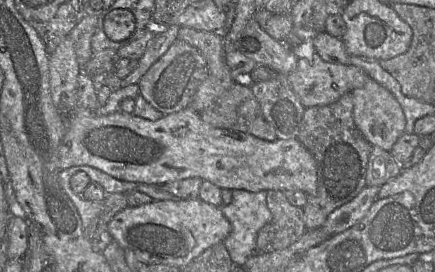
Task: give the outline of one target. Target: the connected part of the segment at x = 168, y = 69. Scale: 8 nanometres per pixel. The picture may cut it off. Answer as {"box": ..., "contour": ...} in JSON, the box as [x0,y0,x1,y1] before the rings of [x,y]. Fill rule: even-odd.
{"box":[138,39,207,115],"contour":[[[177,39],[141,77],[138,82],[139,95],[156,110],[167,115],[188,107],[206,76],[207,64],[203,55],[195,47]]]}

